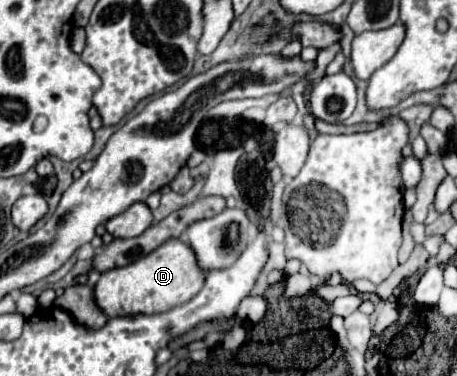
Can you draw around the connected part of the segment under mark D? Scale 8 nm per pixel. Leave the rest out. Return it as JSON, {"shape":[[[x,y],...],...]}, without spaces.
{"shape":[[[171,239],[155,249],[155,253],[149,253],[131,265],[101,273],[93,287],[93,299],[107,317],[129,317],[135,313],[155,315],[187,303],[191,297],[195,297],[195,293],[199,293],[203,281],[205,273],[197,267],[191,247],[179,239]]]}

